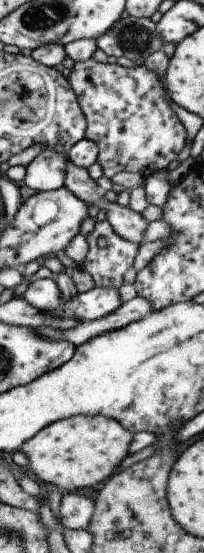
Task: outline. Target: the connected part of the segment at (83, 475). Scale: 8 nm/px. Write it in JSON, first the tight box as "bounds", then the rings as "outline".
{"bounds":[21,415,133,493],"outline":[[[78,415],[46,426],[21,446],[21,452],[29,458],[28,470],[37,478],[61,488],[63,493],[75,493],[81,488],[95,488],[99,482],[103,484],[127,456],[131,438],[133,433],[115,419]]]}

